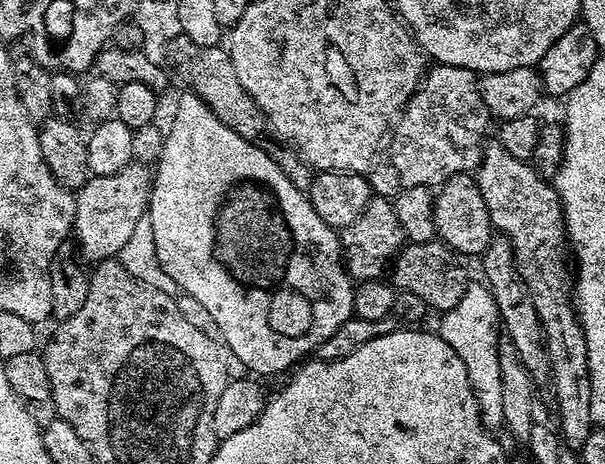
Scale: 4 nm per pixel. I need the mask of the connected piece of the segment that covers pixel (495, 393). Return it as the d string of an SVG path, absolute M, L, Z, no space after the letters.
M480 281L469 282L465 287L458 305L454 309L443 312L444 319L438 327L438 333L462 357L466 365L466 373L470 377L470 385L476 394L480 406L480 421L485 428L500 427L503 424L502 381L499 375L499 350L496 331L501 330L500 314L494 305L494 297L488 292L487 286Z

